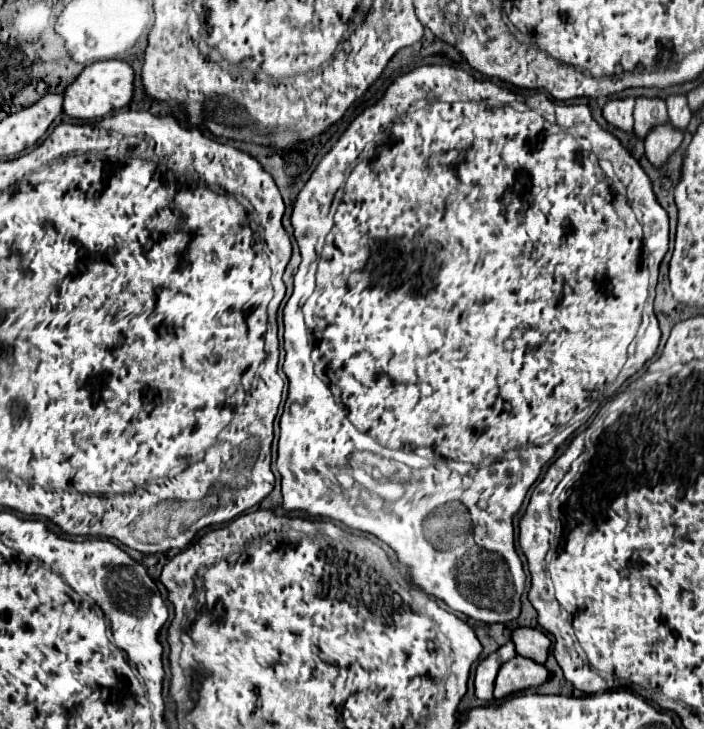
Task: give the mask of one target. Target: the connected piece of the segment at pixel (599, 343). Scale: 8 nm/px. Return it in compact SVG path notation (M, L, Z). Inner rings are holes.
M448 64L417 67L414 71L402 75L402 77L398 77L398 79L390 85L390 89L386 91L386 95L380 99L380 103L368 107L362 115L358 115L358 117L350 123L350 127L346 129L346 133L344 133L344 135L340 137L340 141L332 147L332 151L320 161L320 165L316 167L316 171L312 173L312 177L310 177L308 183L304 185L302 193L300 193L298 199L296 199L294 213L292 213L292 227L294 227L294 237L296 237L296 241L298 241L298 245L300 245L302 263L300 263L298 273L294 275L294 293L292 293L292 297L288 299L286 307L284 307L284 327L286 327L286 331L284 331L285 359L282 370L288 379L288 396L284 405L284 413L282 413L282 417L280 417L280 441L278 441L278 471L280 471L280 475L282 475L284 509L288 509L288 511L306 511L308 515L316 515L316 517L326 517L326 519L332 519L332 521L340 521L340 523L344 523L344 525L348 525L348 527L352 527L352 529L360 529L360 531L368 531L368 533L376 535L378 539L382 539L384 543L388 543L388 545L398 553L400 563L404 563L404 565L410 567L410 575L412 575L410 581L412 581L414 585L418 585L420 589L424 589L428 595L434 595L434 597L442 599L450 609L460 611L460 613L464 613L466 617L472 617L472 619L484 621L484 623L506 623L506 621L514 621L514 619L520 615L520 597L522 597L522 591L524 591L526 573L524 573L524 569L522 569L522 561L520 561L520 557L518 557L518 553L516 553L516 549L514 549L512 517L514 517L514 513L520 509L520 505L522 505L522 501L524 501L524 495L526 495L526 491L530 489L530 485L538 479L538 475L540 475L544 463L548 463L556 454L556 449L558 449L560 445L563 445L578 429L577 426L572 425L572 417L574 417L578 411L586 409L586 407L602 393L604 383L610 381L610 379L614 379L614 377L618 375L618 371L622 369L620 375L610 383L610 395L614 393L614 389L618 391L618 385L622 385L630 375L634 375L636 371L640 371L640 369L644 367L644 363L650 361L650 359L654 357L656 349L658 349L658 343L660 343L660 335L662 335L662 333L660 333L660 327L658 327L658 319L656 319L654 311L652 311L652 299L654 299L654 289L656 289L656 281L658 281L660 261L662 261L662 257L664 257L666 251L668 251L668 215L666 215L666 211L660 207L660 203L656 201L656 195L654 195L654 191L652 191L650 179L646 177L644 169L636 163L636 159L620 145L620 141L618 141L614 135L610 135L610 133L606 133L606 131L600 129L600 125L592 119L592 115L590 115L590 111L588 111L586 105L564 105L564 103L557 103L546 96L542 91L526 94L518 91L518 95L516 95L516 99L518 99L518 111L516 111L516 109L512 109L512 107L504 101L504 95L514 97L514 93L510 93L508 89L502 89L500 84L494 83L492 80L485 80L483 82L476 81L476 79L472 79L472 75L468 75L466 71L462 71L462 69L458 69L458 67L450 67ZM473 100L479 102L482 100L487 102L495 100L495 107L486 107L486 103L474 103ZM546 115L558 119L558 123L550 123L550 119L548 119ZM574 137L576 139L582 139L582 141L588 141L590 153L584 151L584 149L578 145L578 141L576 141ZM630 339L634 339L634 351L630 353L630 357L628 357L628 361L626 361L626 347L630 345ZM328 387L330 387L330 389L334 387L336 393L338 393L338 397L340 397L340 393L342 393L342 404L340 403L340 399L338 399ZM439 459L446 461L448 467L446 467L446 465L439 467ZM452 501L460 501L464 507L444 507L446 503L452 503ZM440 505L442 505L442 521L440 521L440 519L434 519L434 511L438 511ZM460 509L466 513L466 515L464 515L466 523L464 523L464 525L460 525L460 523L450 523L450 519L454 517L452 513L460 513Z

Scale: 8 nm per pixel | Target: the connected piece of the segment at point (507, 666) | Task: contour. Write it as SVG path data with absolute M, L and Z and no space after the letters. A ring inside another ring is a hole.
M520 655L514 657L510 663L504 663L496 677L496 699L506 699L514 693L520 693L524 689L532 689L542 685L548 679L548 671L544 665L530 663L530 659L522 659Z

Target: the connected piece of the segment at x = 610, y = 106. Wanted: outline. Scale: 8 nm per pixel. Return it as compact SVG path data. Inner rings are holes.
M612 99L604 105L604 119L616 129L622 129L626 133L632 131L632 109L634 109L634 99Z

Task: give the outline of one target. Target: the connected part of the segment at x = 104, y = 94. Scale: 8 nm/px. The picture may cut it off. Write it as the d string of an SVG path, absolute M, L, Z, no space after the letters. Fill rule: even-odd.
M96 61L82 69L82 73L64 91L64 113L72 119L94 119L126 107L132 99L134 71L126 61Z

